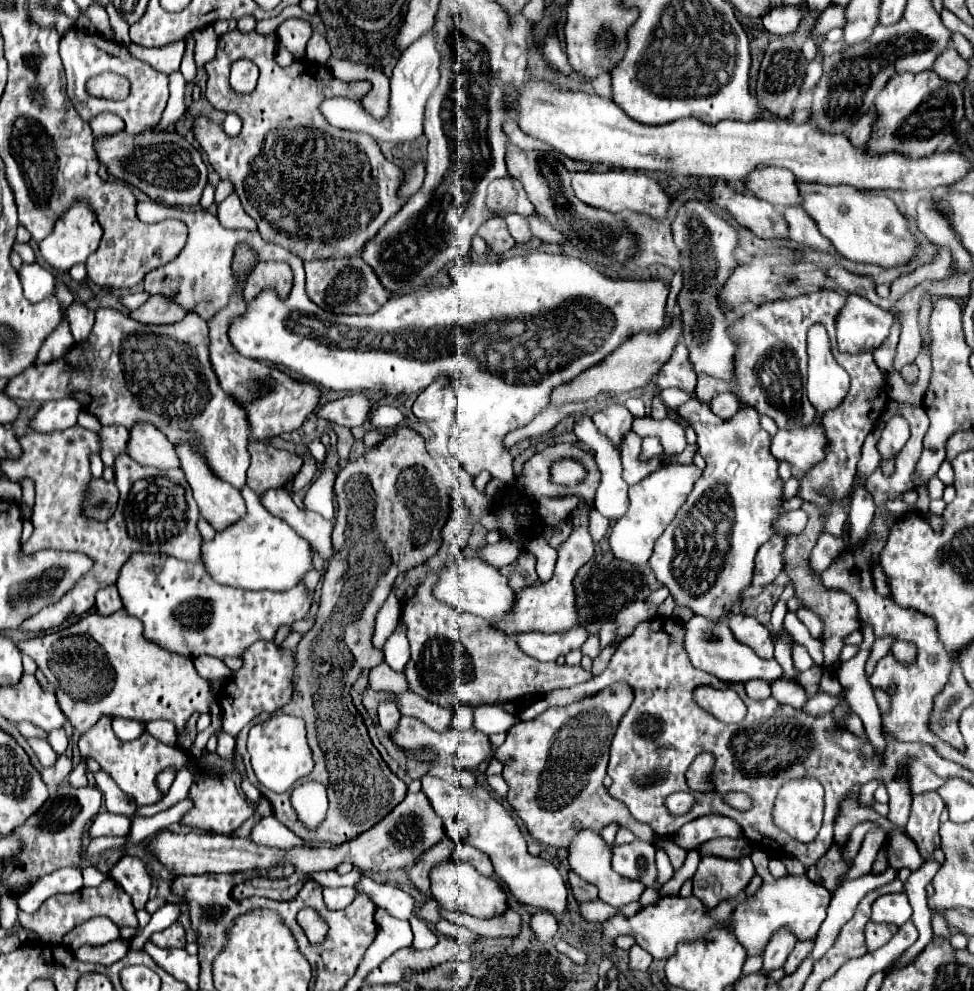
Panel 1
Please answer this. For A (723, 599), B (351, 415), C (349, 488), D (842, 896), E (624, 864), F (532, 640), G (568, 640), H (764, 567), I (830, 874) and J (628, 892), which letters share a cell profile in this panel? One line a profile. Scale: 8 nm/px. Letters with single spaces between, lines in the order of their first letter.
A
B
C
D
E
F G
H
I
J

